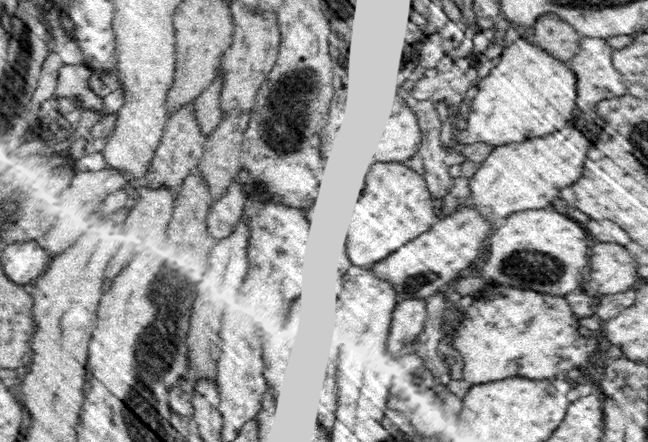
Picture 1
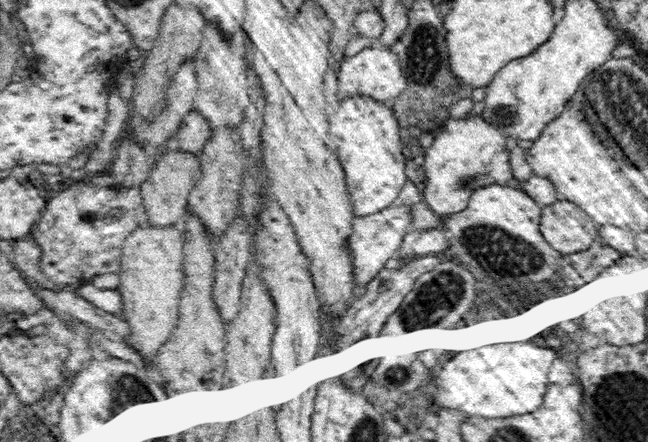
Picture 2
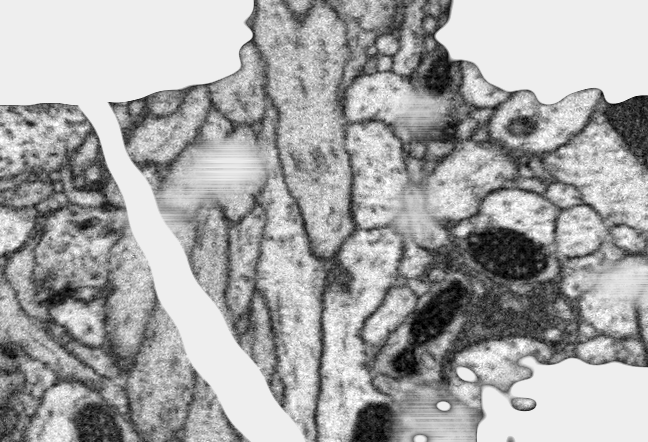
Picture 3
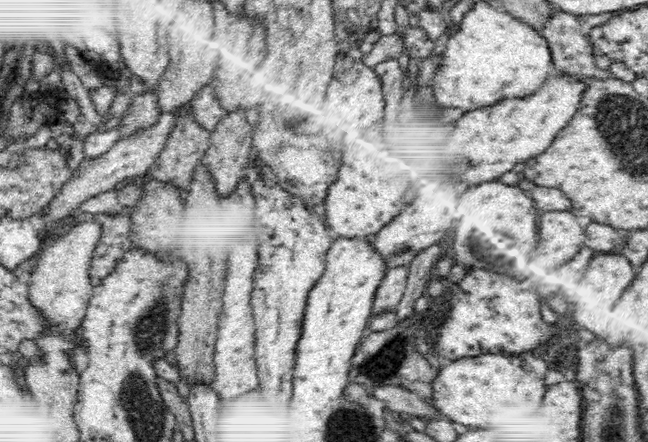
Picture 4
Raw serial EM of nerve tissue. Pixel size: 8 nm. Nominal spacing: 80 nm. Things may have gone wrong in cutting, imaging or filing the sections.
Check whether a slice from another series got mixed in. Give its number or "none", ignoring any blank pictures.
none

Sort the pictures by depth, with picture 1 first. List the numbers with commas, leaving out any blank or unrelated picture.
1, 4, 3, 2

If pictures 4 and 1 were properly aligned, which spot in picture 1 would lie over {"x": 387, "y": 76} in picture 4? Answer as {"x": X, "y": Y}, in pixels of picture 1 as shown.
{"x": 427, "y": 110}

